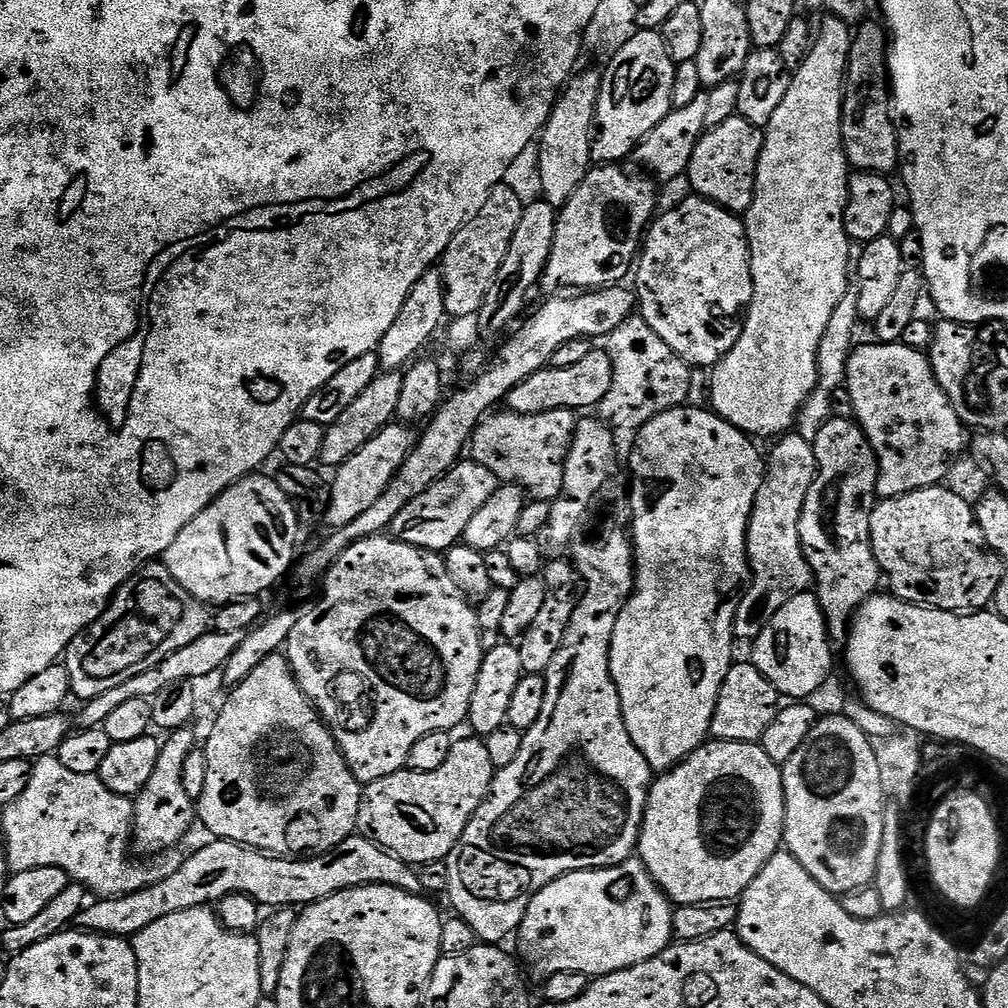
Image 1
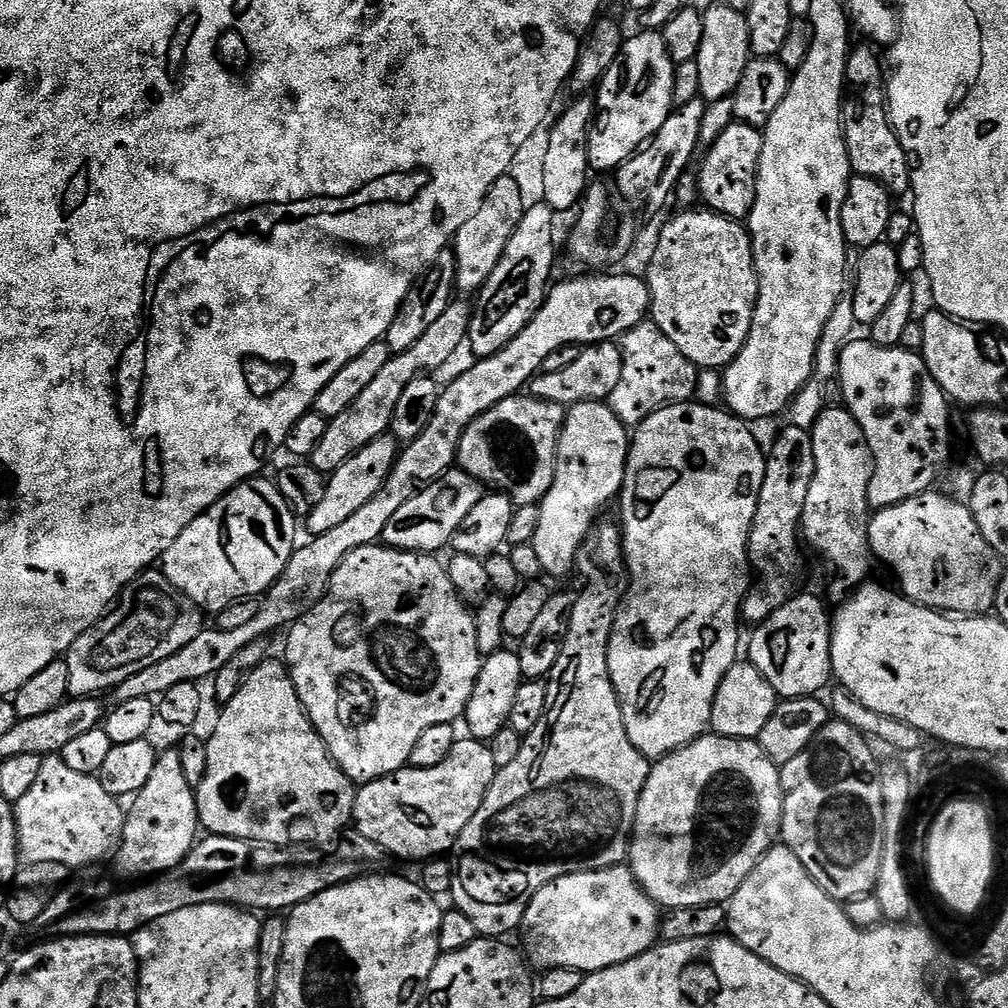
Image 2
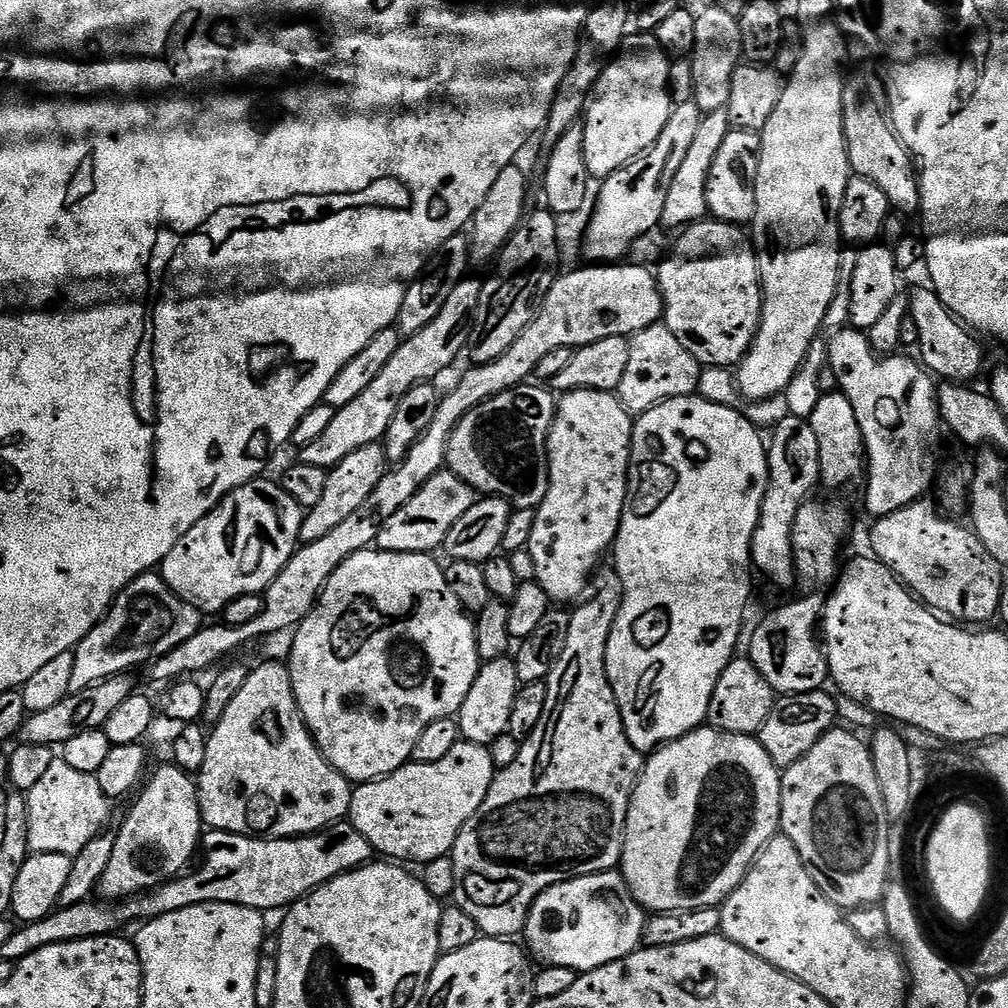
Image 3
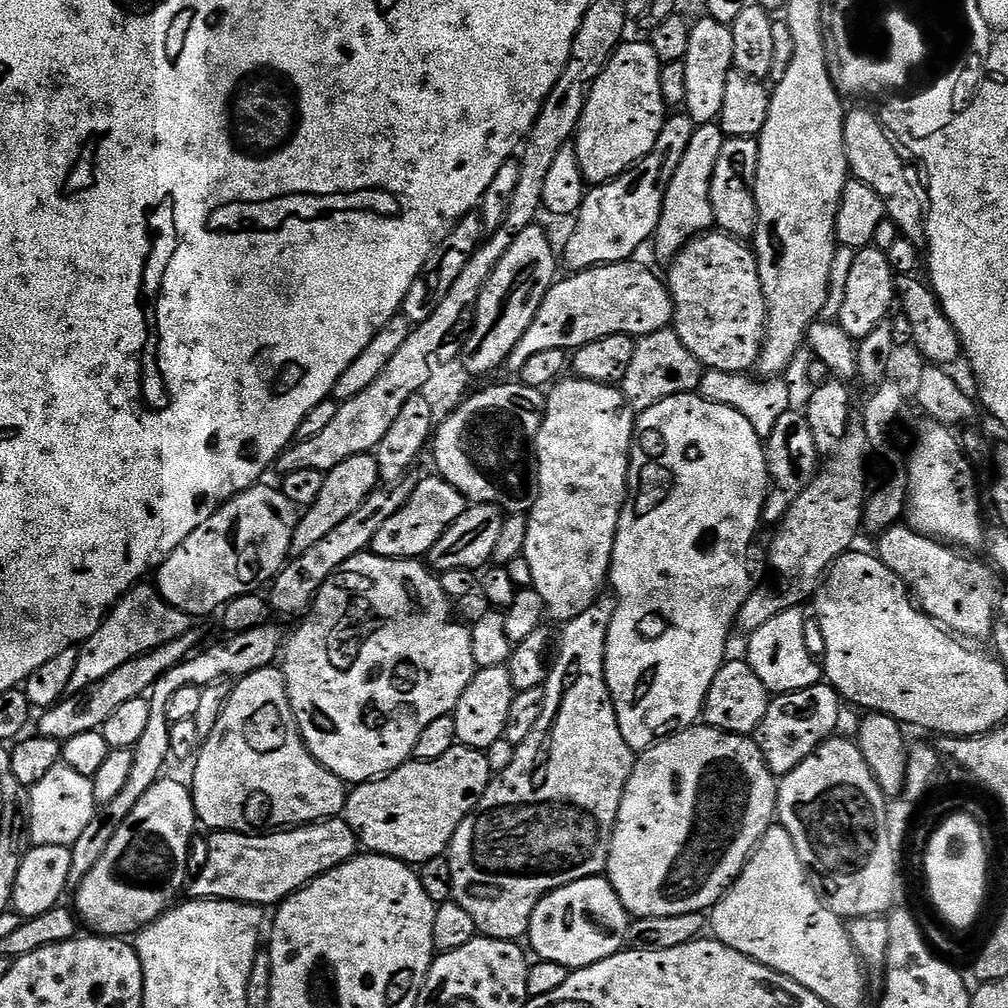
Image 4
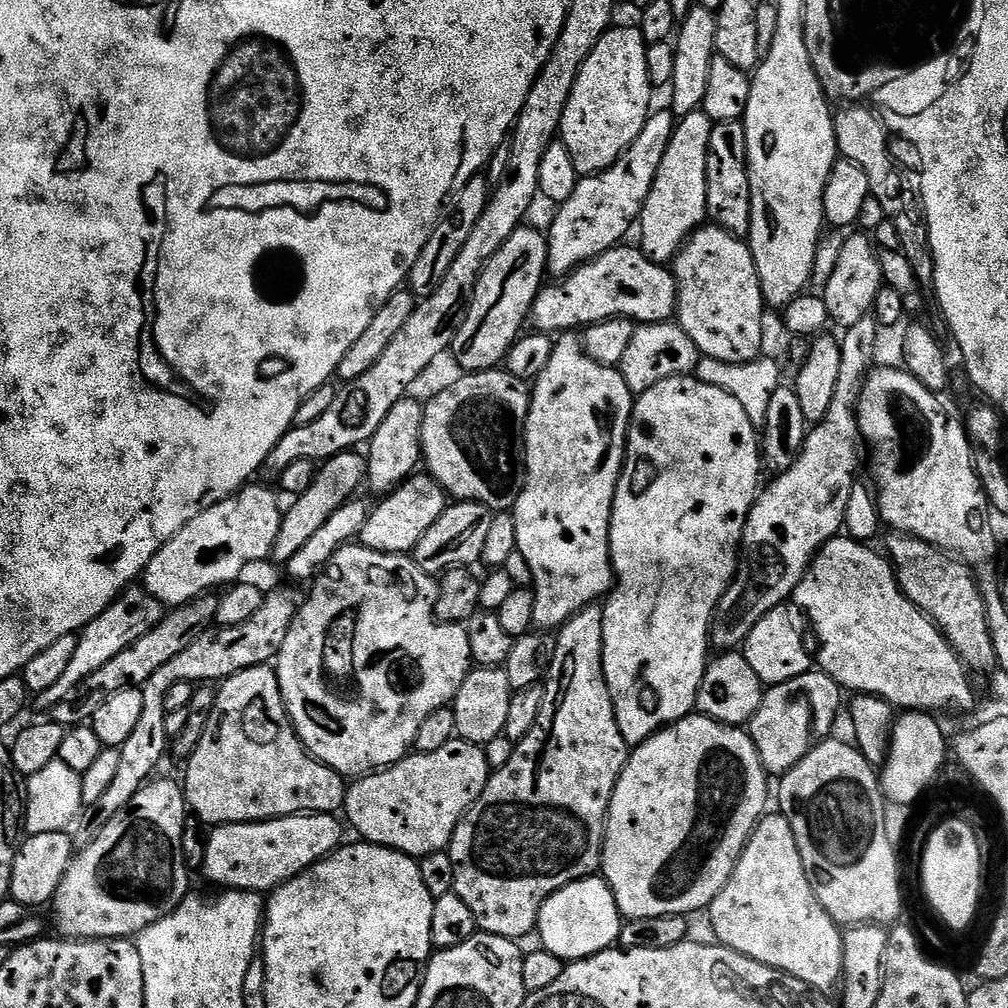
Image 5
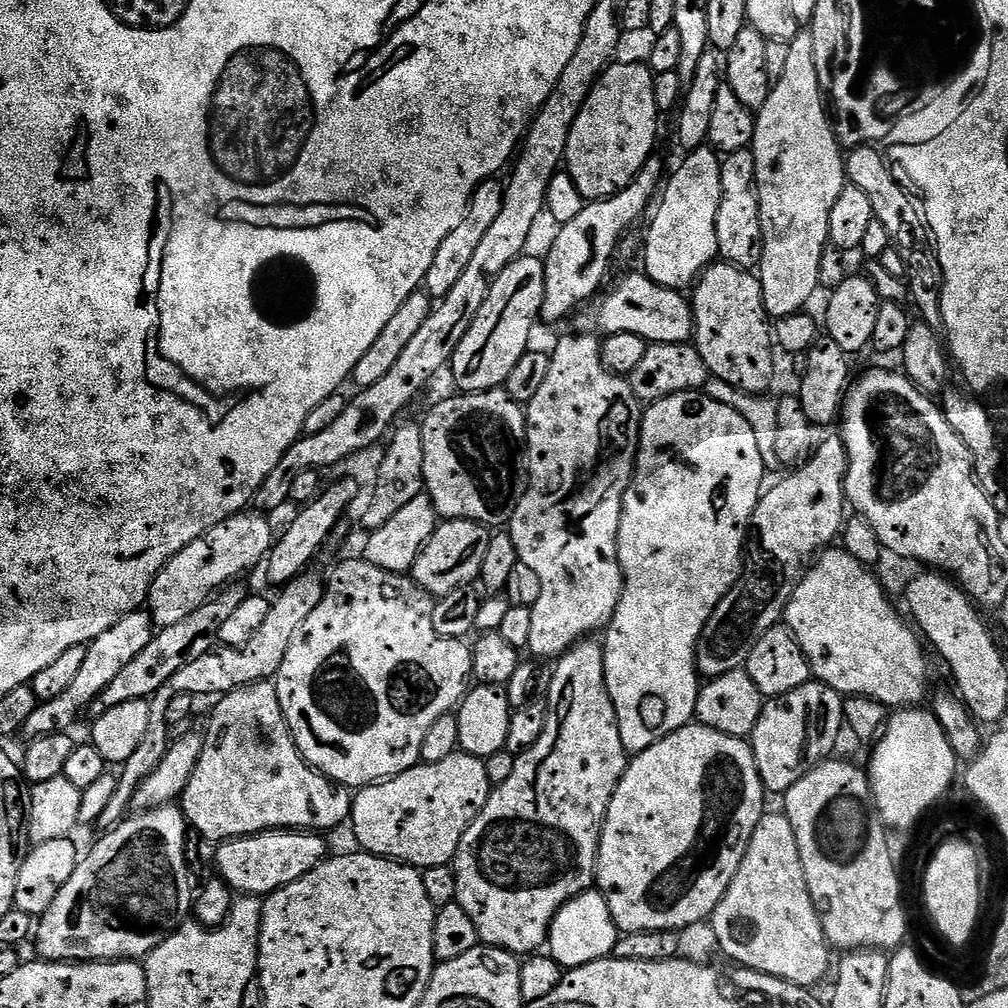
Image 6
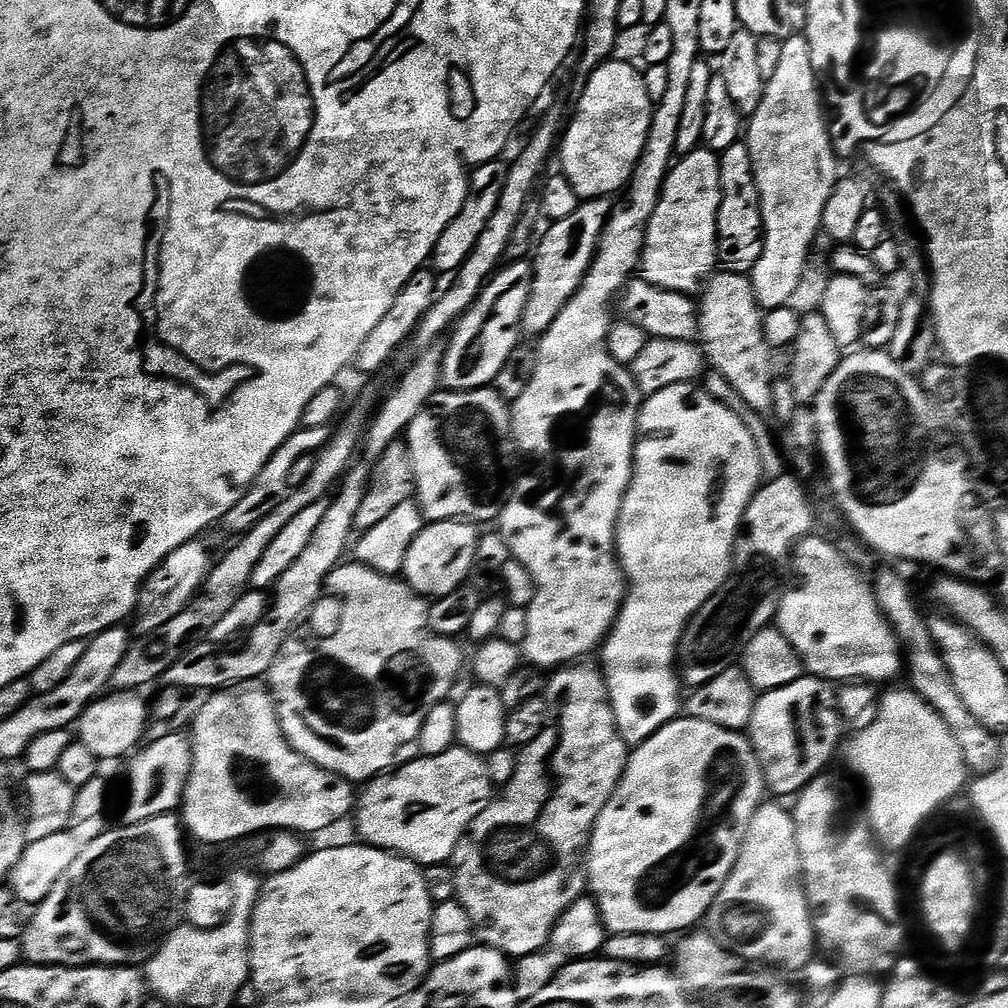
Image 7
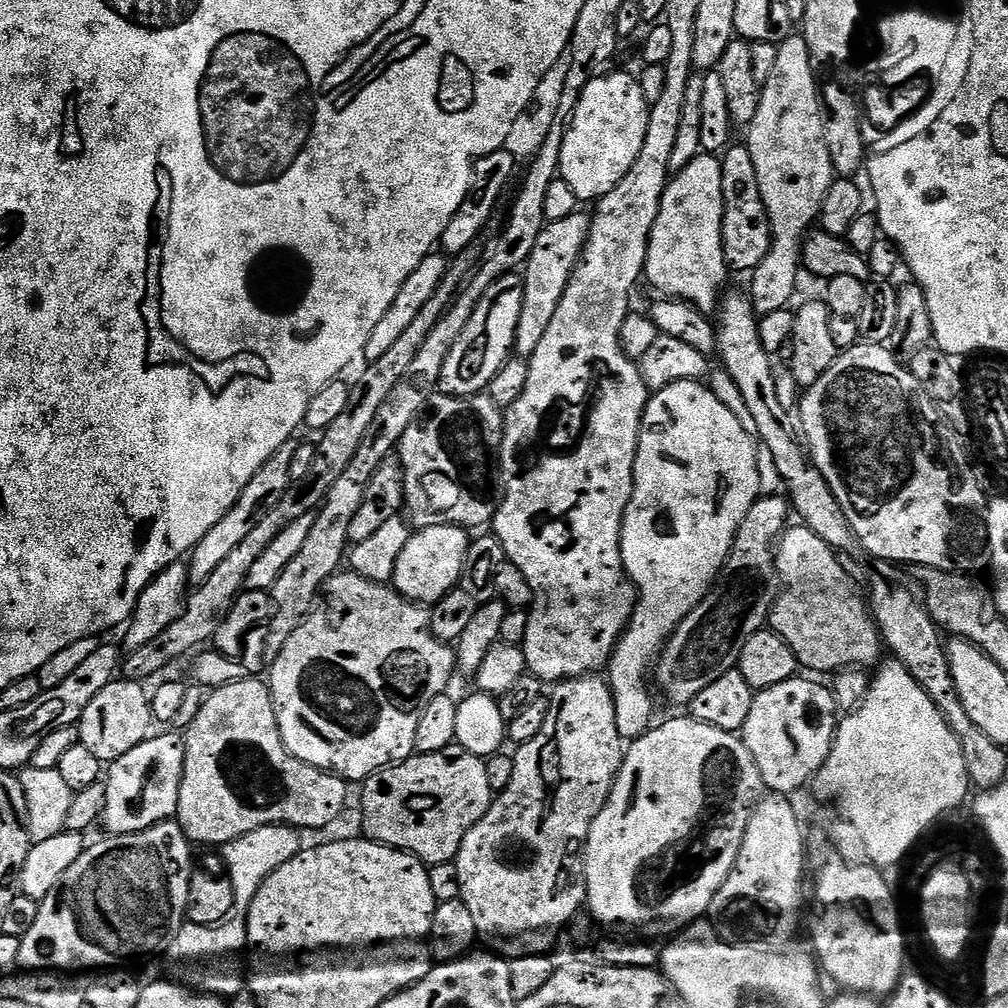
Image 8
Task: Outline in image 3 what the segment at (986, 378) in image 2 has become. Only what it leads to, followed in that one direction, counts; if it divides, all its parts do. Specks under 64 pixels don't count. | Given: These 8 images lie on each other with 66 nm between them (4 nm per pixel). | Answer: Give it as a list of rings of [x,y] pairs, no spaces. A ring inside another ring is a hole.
[[[924,286],[908,296],[908,314],[916,327],[916,348],[921,365],[933,377],[944,382],[972,382],[984,364],[984,352],[977,337],[953,316],[942,298],[931,287]]]

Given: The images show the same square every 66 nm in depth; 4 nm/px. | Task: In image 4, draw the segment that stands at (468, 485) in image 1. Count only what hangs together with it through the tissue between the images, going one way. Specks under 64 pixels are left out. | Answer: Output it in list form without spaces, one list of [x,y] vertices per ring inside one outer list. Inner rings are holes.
[[[439,474],[431,475],[417,483],[414,494],[408,499],[406,506],[402,506],[402,510],[394,514],[394,518],[386,518],[378,534],[374,534],[371,555],[385,556],[391,560],[427,557],[438,538],[442,538],[444,531],[464,513],[464,495],[454,486],[450,486],[450,482],[446,482]]]

